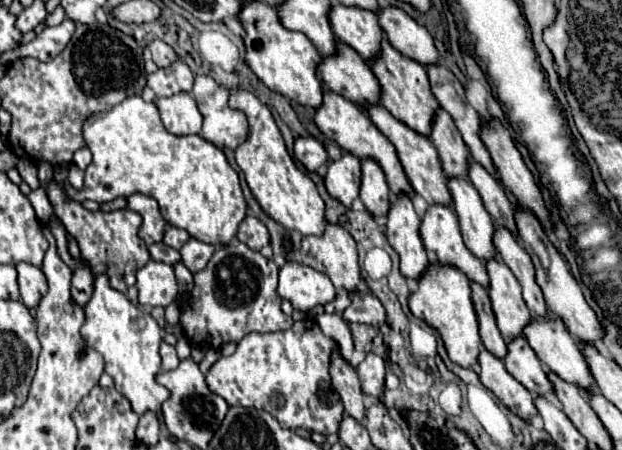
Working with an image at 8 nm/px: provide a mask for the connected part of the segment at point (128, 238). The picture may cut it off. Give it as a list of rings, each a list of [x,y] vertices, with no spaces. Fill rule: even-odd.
[[[55,181],[49,187],[49,199],[55,207],[55,215],[61,219],[67,233],[71,237],[75,237],[79,251],[81,251],[81,257],[91,267],[91,273],[93,275],[105,273],[109,277],[111,289],[127,293],[127,289],[131,285],[135,285],[137,269],[143,267],[151,259],[147,245],[137,237],[137,229],[141,225],[141,215],[135,211],[127,211],[127,209],[119,209],[119,211],[111,211],[111,213],[103,213],[103,211],[91,213],[91,211],[83,209],[81,203],[77,203],[77,201],[65,203],[63,189]],[[129,261],[135,263],[135,269],[127,269]]]

